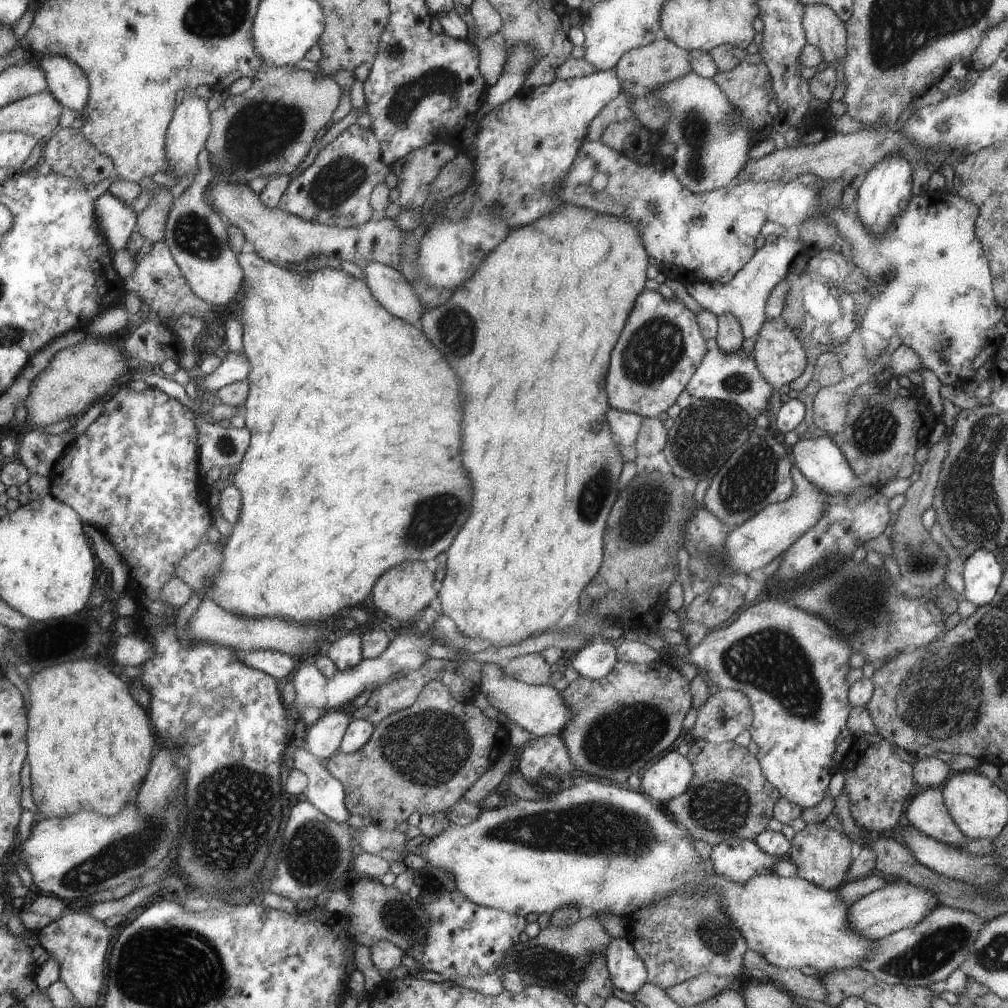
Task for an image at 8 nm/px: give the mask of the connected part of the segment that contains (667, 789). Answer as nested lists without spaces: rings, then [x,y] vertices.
[[[677,751],[666,752],[659,757],[652,765],[649,765],[640,777],[640,792],[647,796],[652,796],[657,803],[665,803],[668,800],[675,799],[676,796],[683,794],[688,790],[689,783],[692,780],[692,763]]]

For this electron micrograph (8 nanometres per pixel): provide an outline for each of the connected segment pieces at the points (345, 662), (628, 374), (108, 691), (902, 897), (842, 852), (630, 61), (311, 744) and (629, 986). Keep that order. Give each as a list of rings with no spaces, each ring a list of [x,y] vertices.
[[[345,634],[335,640],[330,639],[328,643],[322,653],[333,661],[337,671],[352,669],[362,659],[360,636],[357,634]]]
[[[645,289],[636,296],[633,304],[633,316],[629,316],[629,324],[625,324],[625,332],[621,332],[621,340],[617,340],[617,348],[613,348],[613,360],[609,360],[609,406],[617,410],[635,413],[642,417],[656,417],[675,402],[681,394],[683,386],[687,386],[707,354],[707,341],[700,332],[696,315],[689,311],[677,297],[664,298],[659,291]]]
[[[73,660],[34,672],[28,679],[28,760],[33,800],[46,817],[64,817],[95,811],[108,817],[118,815],[131,802],[144,782],[153,752],[149,718],[133,702],[125,682],[107,666],[93,660]]]
[[[892,878],[888,879],[881,888],[852,902],[849,905],[851,906],[849,920],[857,933],[874,941],[920,922],[935,905],[937,905],[935,893],[930,893],[928,889],[917,888],[909,881],[903,882]]]
[[[823,823],[805,825],[804,829],[795,832],[786,858],[796,866],[797,877],[812,882],[826,891],[835,891],[847,880],[846,870],[851,860],[851,841],[839,830],[830,829]]]
[[[662,35],[651,43],[624,52],[615,66],[615,74],[620,81],[620,90],[634,97],[646,96],[665,82],[687,75],[691,67],[691,53],[673,44]]]
[[[342,708],[327,709],[310,726],[306,732],[306,747],[313,756],[325,762],[331,755],[337,752],[351,715]]]
[[[626,938],[611,939],[604,959],[613,988],[635,994],[646,983],[646,968]]]

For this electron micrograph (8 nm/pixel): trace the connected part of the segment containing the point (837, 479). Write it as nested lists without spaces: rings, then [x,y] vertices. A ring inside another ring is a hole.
[[[804,435],[792,446],[793,462],[797,464],[799,472],[822,493],[826,495],[839,495],[844,498],[857,487],[851,484],[853,477],[852,469],[845,460],[844,453],[829,437],[813,437]]]

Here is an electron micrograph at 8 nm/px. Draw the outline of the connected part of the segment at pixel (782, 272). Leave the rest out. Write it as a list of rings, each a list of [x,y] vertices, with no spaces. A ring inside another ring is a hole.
[[[798,236],[794,239],[791,237],[779,237],[773,243],[765,243],[762,248],[755,251],[743,267],[740,268],[726,283],[709,283],[707,280],[699,282],[698,280],[692,283],[684,284],[687,294],[697,302],[705,311],[712,312],[715,316],[727,313],[733,315],[739,321],[742,337],[749,338],[758,333],[762,322],[766,320],[764,317],[764,306],[769,291],[781,279],[785,278],[786,272],[789,270],[792,258],[797,256],[797,253],[804,248]]]

